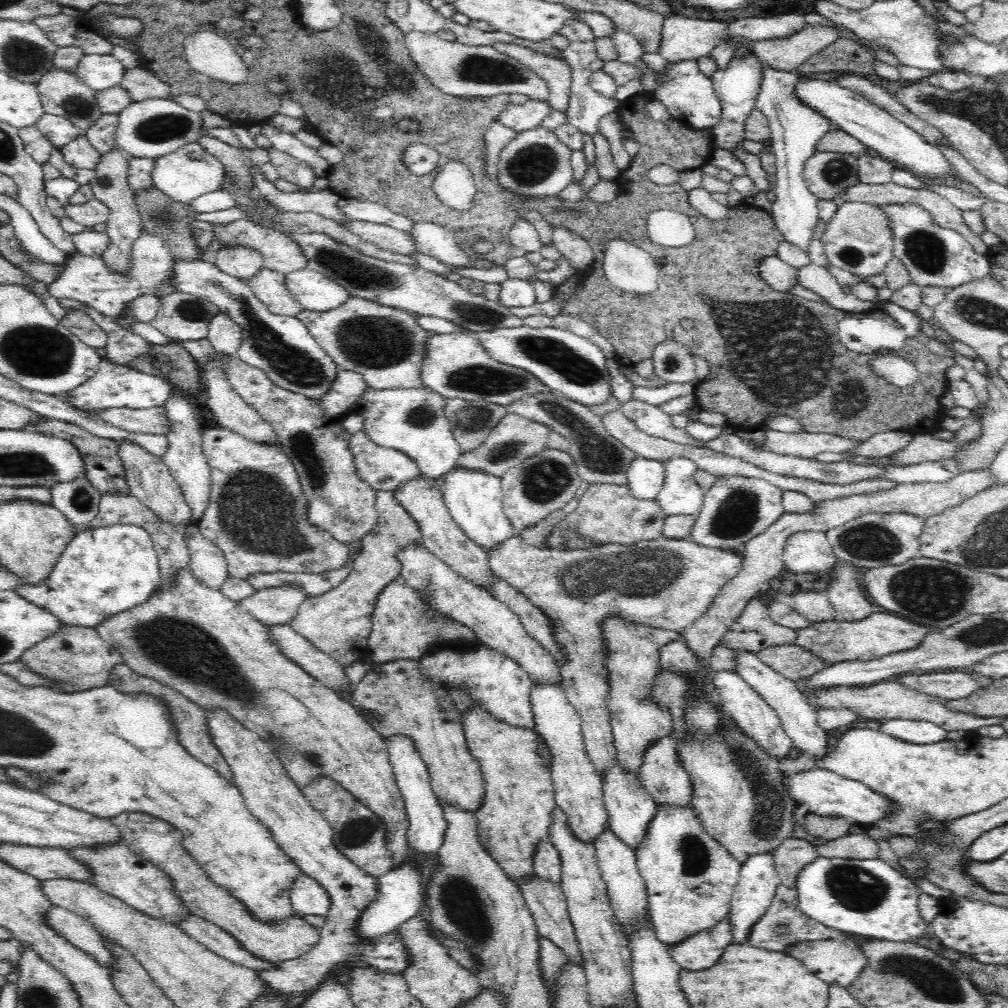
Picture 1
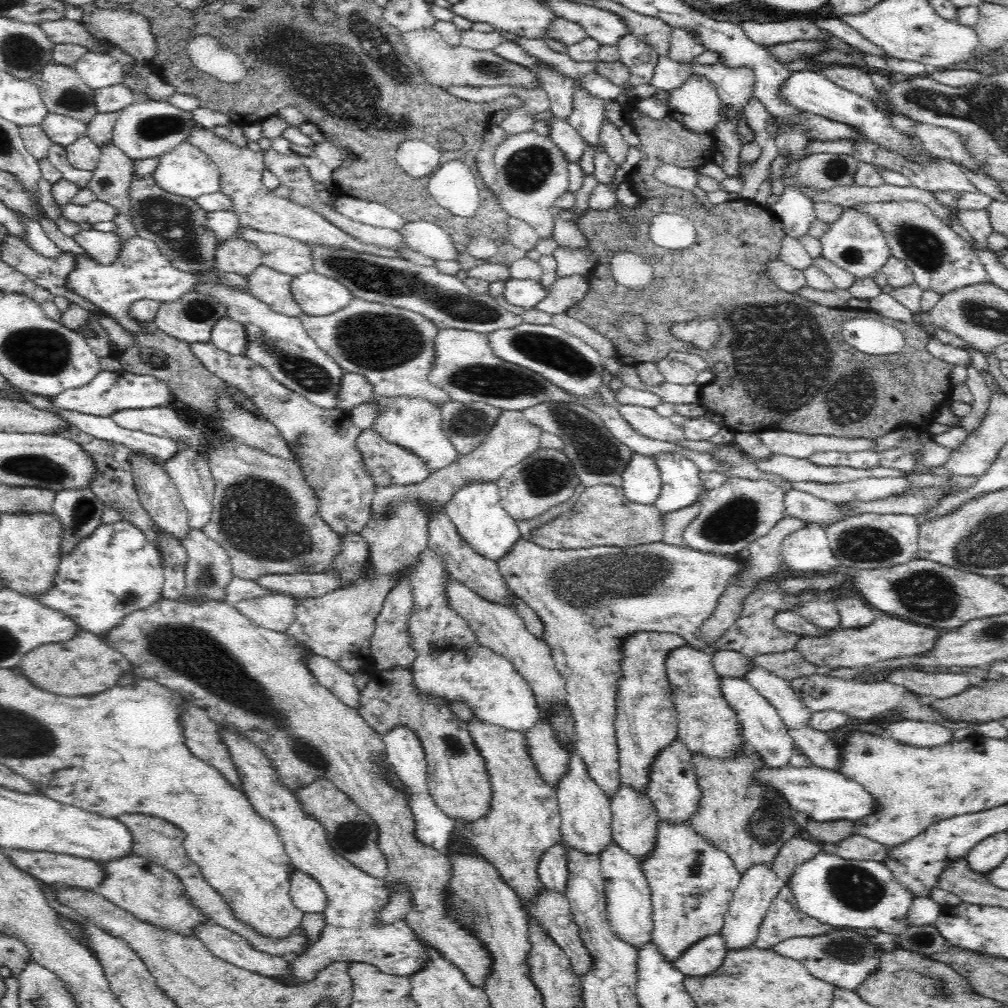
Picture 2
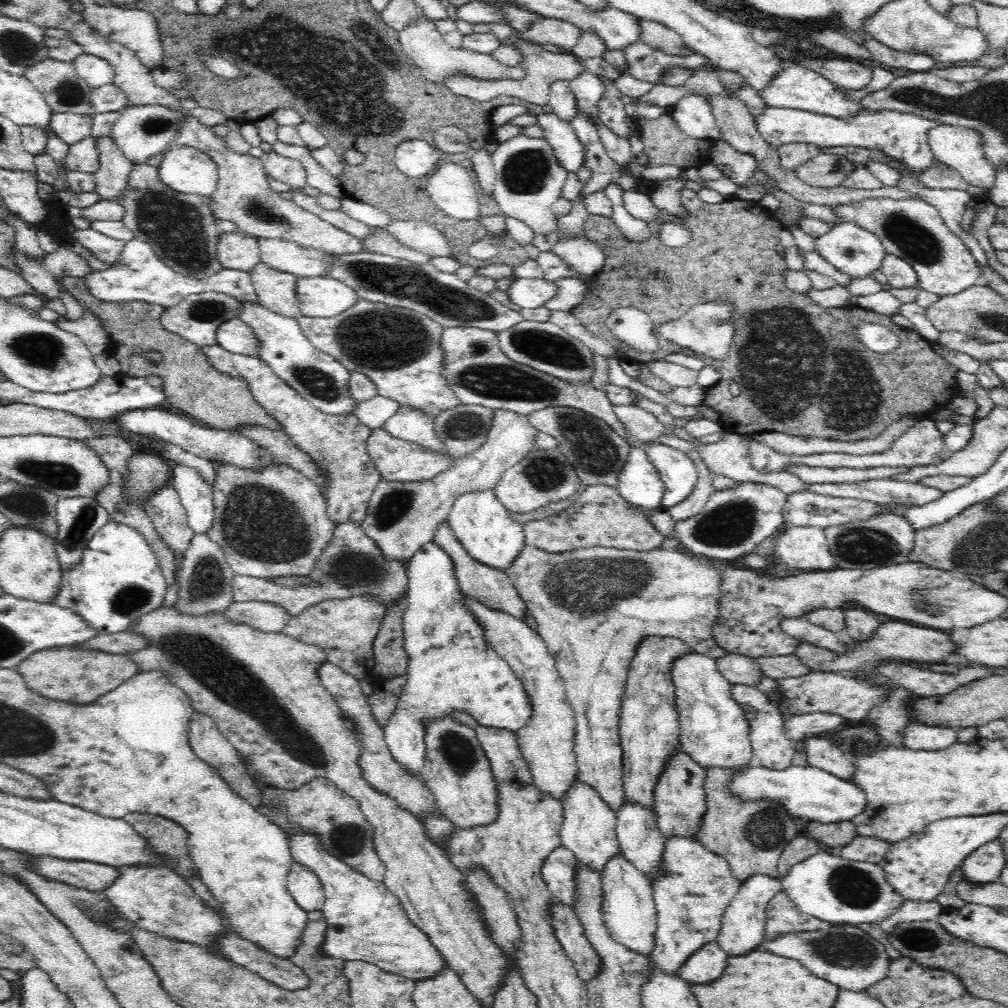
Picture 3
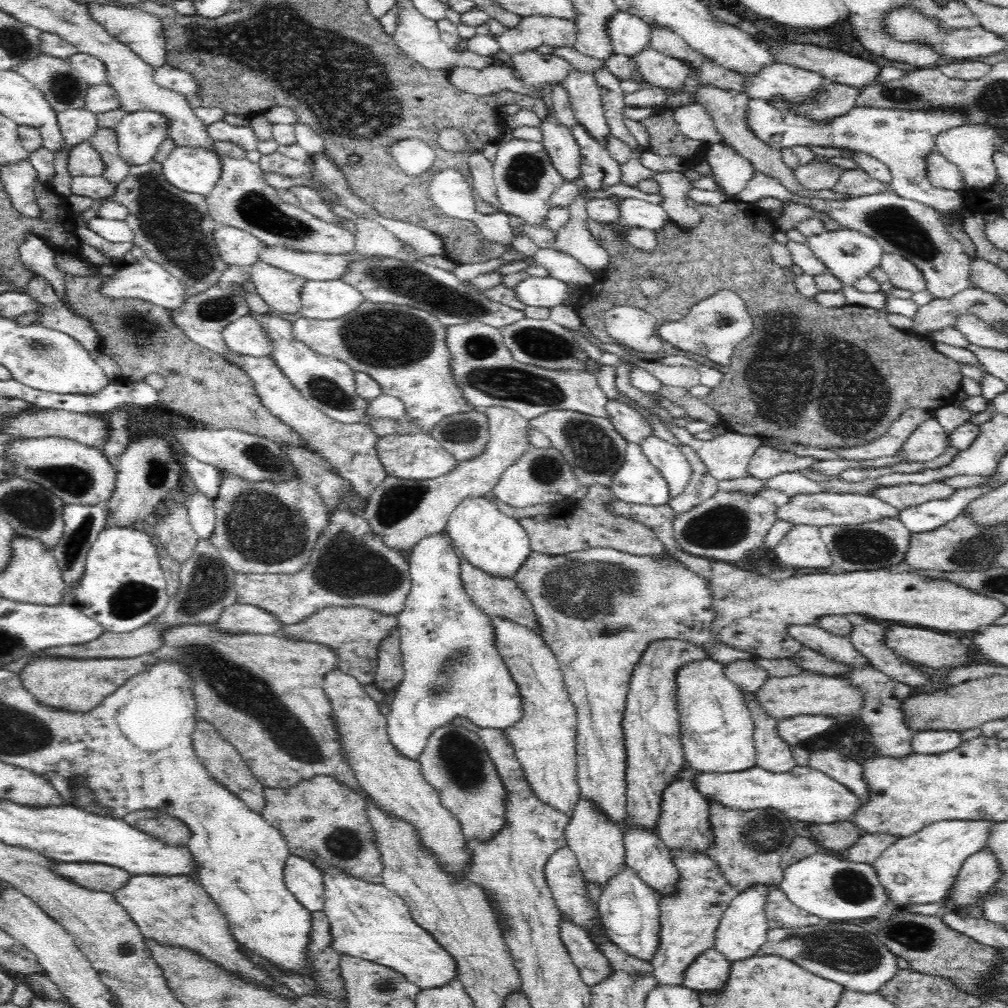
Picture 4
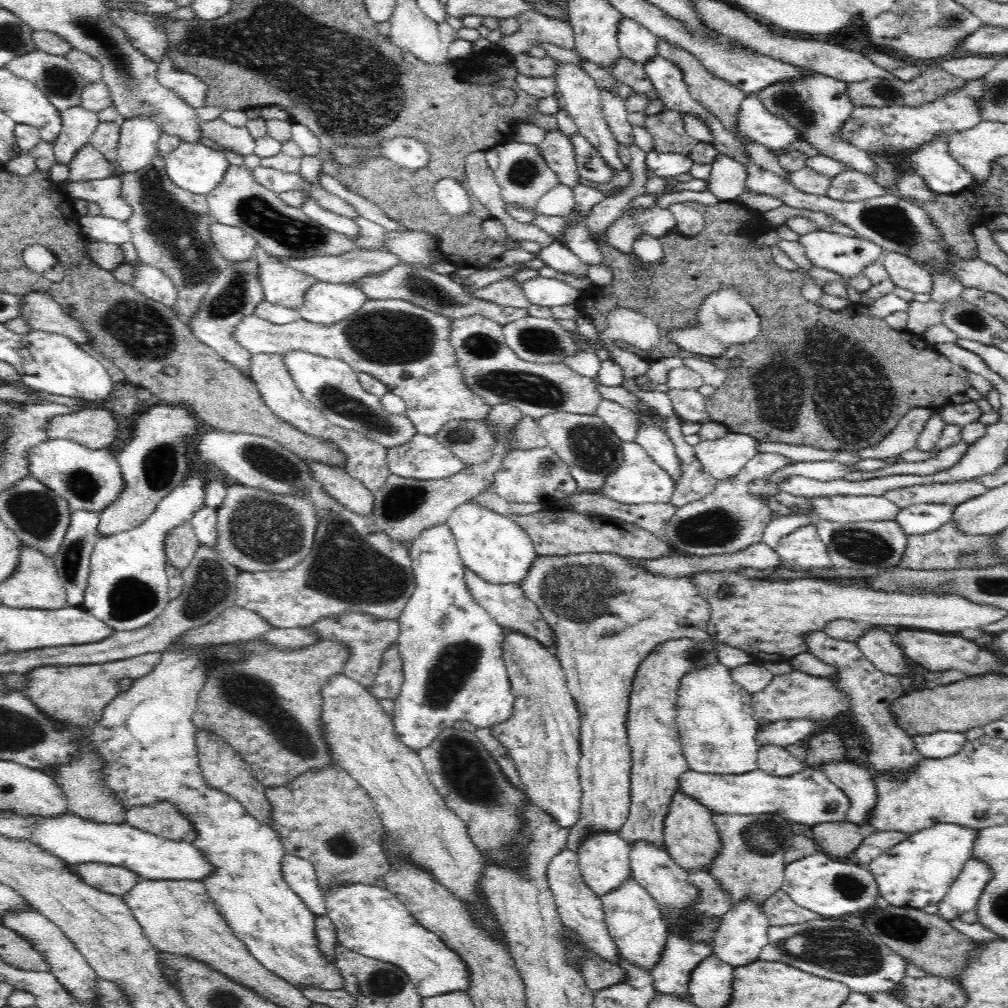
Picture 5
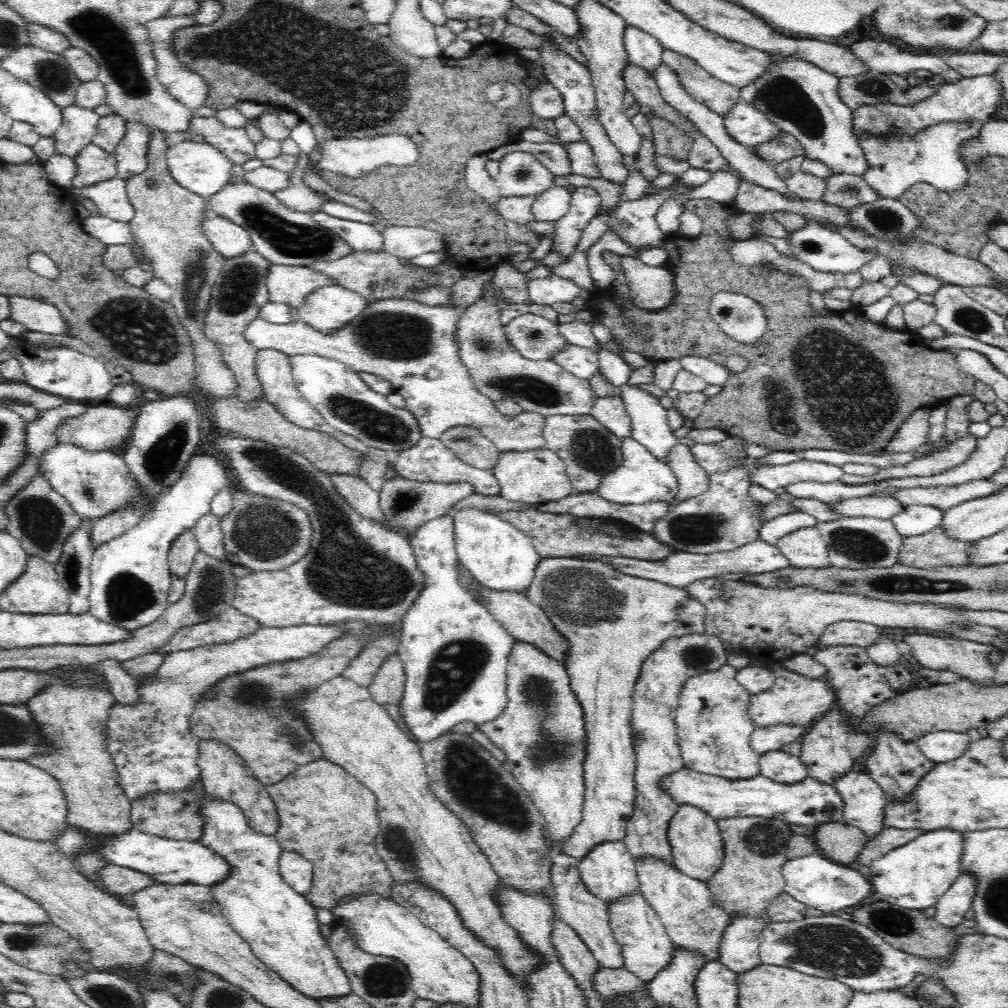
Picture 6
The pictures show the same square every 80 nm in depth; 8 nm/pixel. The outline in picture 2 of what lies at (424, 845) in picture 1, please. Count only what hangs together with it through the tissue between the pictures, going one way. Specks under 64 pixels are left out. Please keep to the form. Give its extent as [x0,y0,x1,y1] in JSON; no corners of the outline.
[383,726,455,851]

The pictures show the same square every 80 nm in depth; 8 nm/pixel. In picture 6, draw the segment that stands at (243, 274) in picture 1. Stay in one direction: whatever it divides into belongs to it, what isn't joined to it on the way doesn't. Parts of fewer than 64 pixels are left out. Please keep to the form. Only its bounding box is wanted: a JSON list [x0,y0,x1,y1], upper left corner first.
[202,211,253,259]

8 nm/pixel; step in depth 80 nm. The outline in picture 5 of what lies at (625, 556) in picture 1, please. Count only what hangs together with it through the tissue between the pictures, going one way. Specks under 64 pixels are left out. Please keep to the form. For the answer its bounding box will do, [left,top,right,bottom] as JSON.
[519,552,757,852]

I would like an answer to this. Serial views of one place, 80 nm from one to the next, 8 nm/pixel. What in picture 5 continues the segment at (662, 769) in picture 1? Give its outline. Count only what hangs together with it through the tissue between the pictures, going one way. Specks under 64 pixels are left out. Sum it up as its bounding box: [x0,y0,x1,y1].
[664,789,722,872]

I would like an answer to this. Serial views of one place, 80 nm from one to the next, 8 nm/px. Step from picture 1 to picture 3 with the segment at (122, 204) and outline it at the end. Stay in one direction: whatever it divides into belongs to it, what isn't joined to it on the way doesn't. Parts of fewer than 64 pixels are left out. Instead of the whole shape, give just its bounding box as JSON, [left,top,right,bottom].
[94,136,135,201]

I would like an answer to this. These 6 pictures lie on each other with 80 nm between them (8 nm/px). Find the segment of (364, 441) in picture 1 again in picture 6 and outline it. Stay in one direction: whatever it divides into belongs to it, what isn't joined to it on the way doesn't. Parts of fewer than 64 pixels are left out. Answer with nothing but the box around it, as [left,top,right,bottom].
[391,436,502,496]

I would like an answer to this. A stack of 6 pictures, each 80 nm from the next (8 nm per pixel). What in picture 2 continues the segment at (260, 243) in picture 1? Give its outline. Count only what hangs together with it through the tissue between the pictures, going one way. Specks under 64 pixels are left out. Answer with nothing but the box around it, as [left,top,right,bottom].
[232,226,314,276]

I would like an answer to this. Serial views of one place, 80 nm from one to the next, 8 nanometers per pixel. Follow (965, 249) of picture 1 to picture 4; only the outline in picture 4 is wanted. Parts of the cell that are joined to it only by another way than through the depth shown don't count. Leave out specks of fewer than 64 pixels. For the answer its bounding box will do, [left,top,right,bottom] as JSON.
[735,170,973,299]

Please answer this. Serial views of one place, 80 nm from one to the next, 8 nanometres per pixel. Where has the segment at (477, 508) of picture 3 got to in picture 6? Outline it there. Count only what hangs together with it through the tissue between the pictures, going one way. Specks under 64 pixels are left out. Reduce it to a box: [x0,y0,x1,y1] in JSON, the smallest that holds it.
[454,508,541,592]

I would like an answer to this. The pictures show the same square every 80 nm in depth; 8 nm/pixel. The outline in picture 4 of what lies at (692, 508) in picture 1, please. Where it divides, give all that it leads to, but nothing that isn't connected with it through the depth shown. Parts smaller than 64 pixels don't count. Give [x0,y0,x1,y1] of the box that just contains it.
[640,436,692,501]

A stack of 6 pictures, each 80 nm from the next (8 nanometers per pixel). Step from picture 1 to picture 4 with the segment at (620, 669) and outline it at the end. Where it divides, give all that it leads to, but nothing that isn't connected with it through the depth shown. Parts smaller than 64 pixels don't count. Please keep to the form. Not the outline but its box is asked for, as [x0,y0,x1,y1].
[623,639,708,832]

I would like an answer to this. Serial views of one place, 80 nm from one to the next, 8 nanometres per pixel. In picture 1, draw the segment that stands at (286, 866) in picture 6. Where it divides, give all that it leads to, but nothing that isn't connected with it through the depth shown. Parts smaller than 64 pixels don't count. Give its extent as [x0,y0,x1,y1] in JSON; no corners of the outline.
[290,873,330,917]

